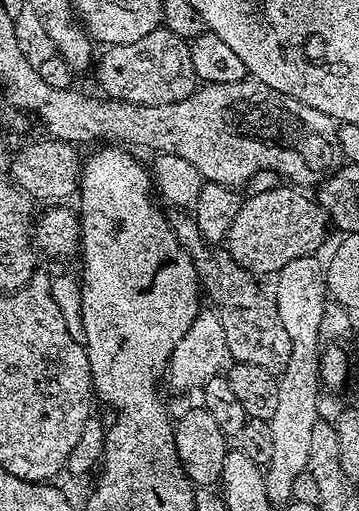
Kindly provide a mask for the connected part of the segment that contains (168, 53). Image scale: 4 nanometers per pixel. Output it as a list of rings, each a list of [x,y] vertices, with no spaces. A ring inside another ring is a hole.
[[[158,28],[152,30],[147,36],[143,36],[143,40],[135,40],[135,44],[119,44],[118,46],[110,46],[108,48],[102,49],[101,59],[100,54],[96,59],[97,62],[97,86],[102,95],[106,99],[112,100],[114,102],[134,102],[140,106],[162,106],[163,104],[171,104],[172,102],[182,102],[184,98],[189,98],[194,90],[198,89],[199,83],[197,77],[195,76],[195,68],[191,68],[191,56],[189,55],[189,44],[188,41],[179,36],[175,36],[175,32],[164,28]]]

